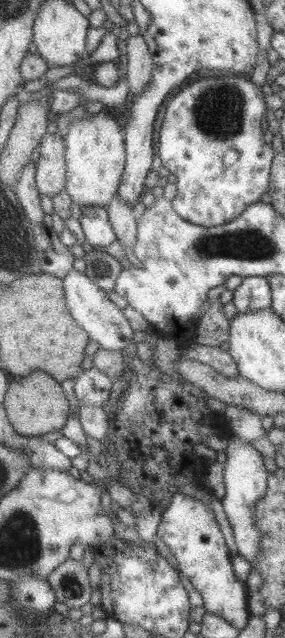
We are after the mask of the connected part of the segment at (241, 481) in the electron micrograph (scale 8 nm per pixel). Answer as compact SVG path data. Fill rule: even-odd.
M232 436L227 439L225 448L225 457L227 458L223 464L223 485L225 494L220 499L224 514L231 526L234 543L236 545L237 554L244 557L246 561L250 562L252 569L248 578L245 580L244 585L247 590L252 594L257 593L262 588L261 578L254 569L256 564L256 554L258 554L258 542L260 542L260 533L258 528L255 527L253 521L253 504L263 497L268 485L269 473L264 467L262 462L262 455L252 447L251 444L241 441L240 438Z

